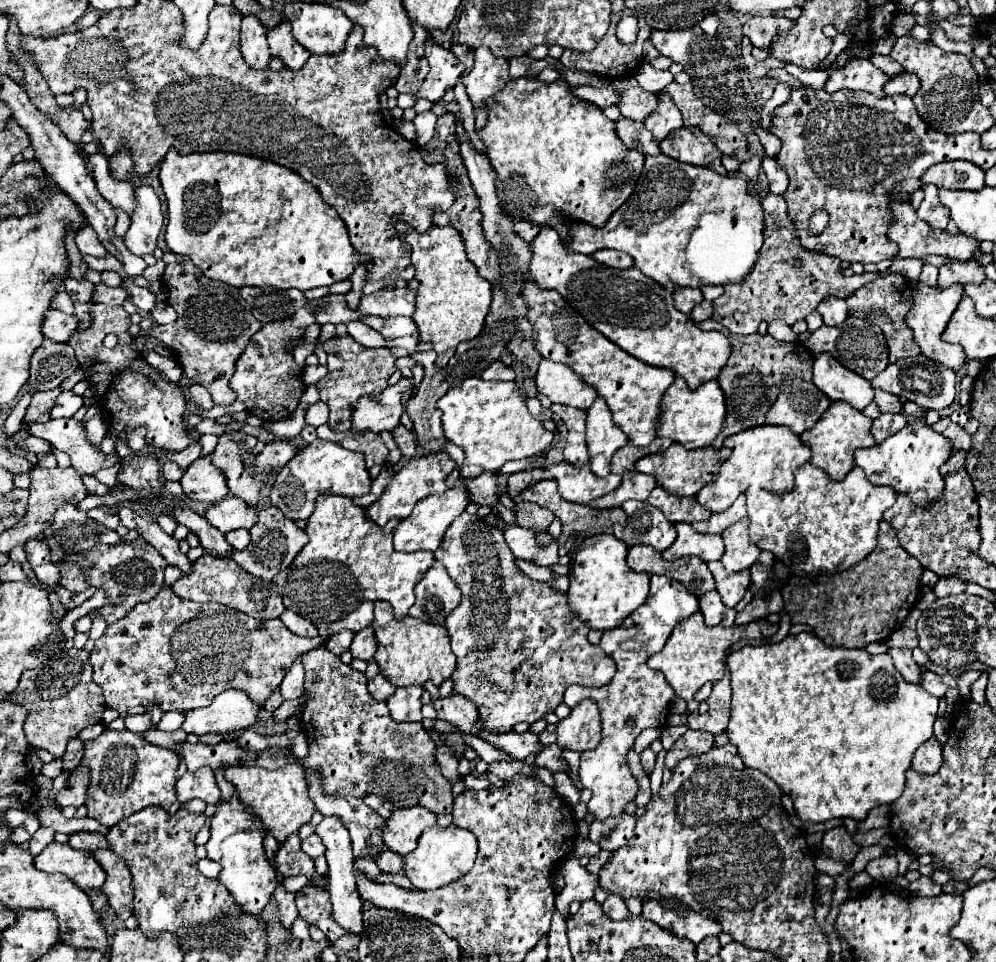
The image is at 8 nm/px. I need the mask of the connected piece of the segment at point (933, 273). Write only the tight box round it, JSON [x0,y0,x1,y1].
[920,264,938,286]

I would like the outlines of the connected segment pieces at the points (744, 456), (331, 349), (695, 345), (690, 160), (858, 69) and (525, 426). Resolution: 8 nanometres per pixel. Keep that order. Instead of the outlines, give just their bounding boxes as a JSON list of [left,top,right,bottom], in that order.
[[696,426,810,512],[316,334,396,432],[528,228,732,390],[660,128,728,176],[824,60,890,98],[440,378,554,476]]

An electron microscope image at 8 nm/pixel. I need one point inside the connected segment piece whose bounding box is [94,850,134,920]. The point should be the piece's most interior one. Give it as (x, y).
(118, 886)

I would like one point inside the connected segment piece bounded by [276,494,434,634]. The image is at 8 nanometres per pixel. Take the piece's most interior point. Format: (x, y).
(347, 550)

